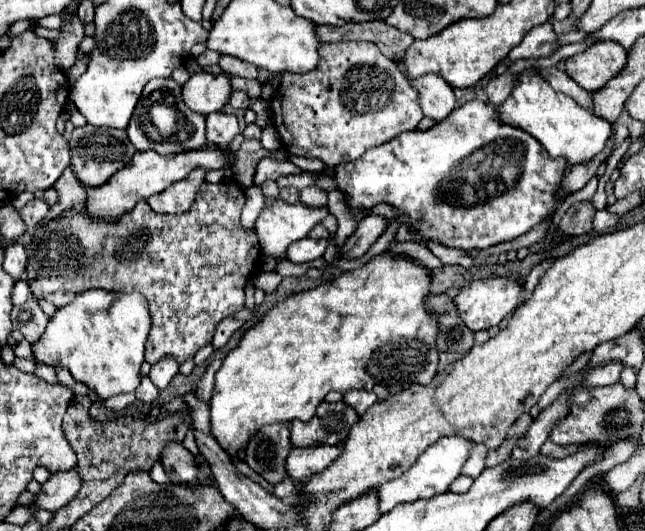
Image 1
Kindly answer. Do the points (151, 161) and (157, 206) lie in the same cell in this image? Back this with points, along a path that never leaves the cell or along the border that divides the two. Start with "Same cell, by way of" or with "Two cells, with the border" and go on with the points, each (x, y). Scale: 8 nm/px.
Two cells, with the border (148, 201), (150, 196), (163, 192), (170, 184), (183, 180), (194, 168), (202, 166), (207, 171)

